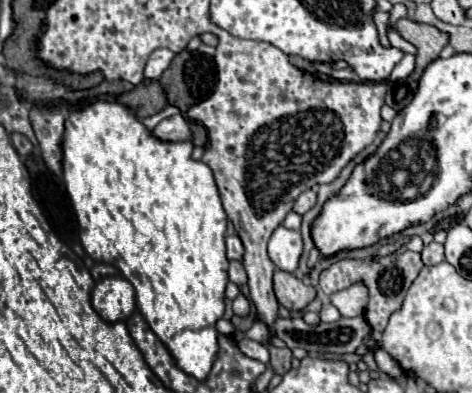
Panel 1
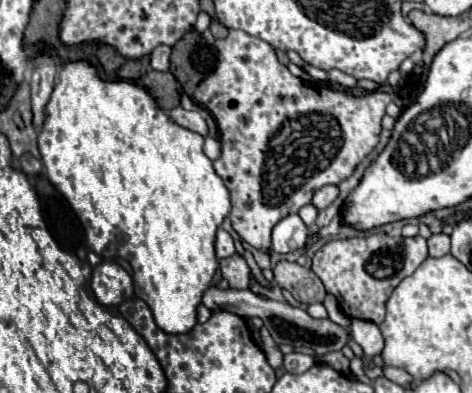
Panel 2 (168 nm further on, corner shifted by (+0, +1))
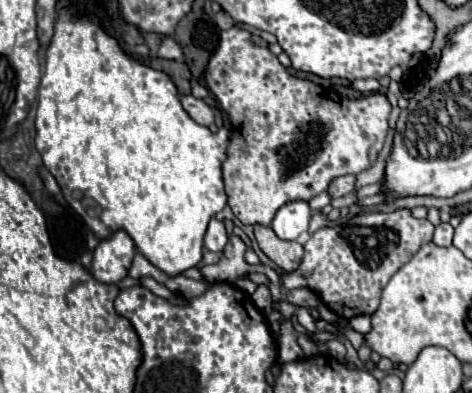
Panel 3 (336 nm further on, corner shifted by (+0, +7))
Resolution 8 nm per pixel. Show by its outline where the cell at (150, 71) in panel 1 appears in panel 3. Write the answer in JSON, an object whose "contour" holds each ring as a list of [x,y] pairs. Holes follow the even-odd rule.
{"contour":[[[172,36],[164,38],[164,42],[160,44],[160,50],[158,50],[158,56],[160,58],[168,58],[168,60],[182,60],[184,58],[182,48],[178,46],[178,42]]]}

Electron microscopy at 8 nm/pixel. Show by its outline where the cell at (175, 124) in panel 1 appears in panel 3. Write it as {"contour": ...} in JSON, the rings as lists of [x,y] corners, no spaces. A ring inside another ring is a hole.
{"contour":[[[188,94],[188,96],[182,96],[182,106],[198,124],[202,124],[202,126],[212,126],[214,124],[214,112],[204,100]]]}

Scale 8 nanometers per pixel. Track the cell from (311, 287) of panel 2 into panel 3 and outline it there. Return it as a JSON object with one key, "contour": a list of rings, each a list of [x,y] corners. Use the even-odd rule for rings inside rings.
{"contour":[[[254,224],[254,234],[262,252],[282,270],[296,270],[302,260],[302,246],[296,240],[280,240],[272,228]]]}

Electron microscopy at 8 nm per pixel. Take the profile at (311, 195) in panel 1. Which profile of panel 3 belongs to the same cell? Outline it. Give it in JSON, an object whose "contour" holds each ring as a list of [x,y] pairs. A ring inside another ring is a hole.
{"contour":[[[340,176],[330,184],[328,192],[332,198],[338,198],[338,196],[354,192],[354,184],[356,184],[356,176]]]}

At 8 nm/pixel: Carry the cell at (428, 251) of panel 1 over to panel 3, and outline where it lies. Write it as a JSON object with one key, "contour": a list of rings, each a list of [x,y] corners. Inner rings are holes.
{"contour":[[[450,224],[436,226],[436,230],[434,230],[434,244],[450,246],[452,244],[452,234],[454,234],[454,228]]]}

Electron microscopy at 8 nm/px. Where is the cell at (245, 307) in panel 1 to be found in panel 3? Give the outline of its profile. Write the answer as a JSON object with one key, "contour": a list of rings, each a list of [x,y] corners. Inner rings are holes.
{"contour":[[[230,236],[228,244],[224,248],[224,256],[218,264],[210,264],[210,266],[198,266],[200,272],[206,276],[206,280],[210,284],[218,284],[218,282],[228,282],[234,284],[236,278],[248,274],[248,272],[268,272],[270,268],[264,268],[262,264],[258,266],[250,266],[244,262],[244,252],[246,252],[246,244],[238,238],[238,236]]]}

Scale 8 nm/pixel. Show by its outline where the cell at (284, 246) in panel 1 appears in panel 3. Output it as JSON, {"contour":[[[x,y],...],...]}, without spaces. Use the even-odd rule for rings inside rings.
{"contour":[[[296,200],[284,204],[276,212],[272,220],[272,230],[282,240],[296,240],[302,232],[308,230],[308,224],[310,224],[310,206],[304,200]]]}

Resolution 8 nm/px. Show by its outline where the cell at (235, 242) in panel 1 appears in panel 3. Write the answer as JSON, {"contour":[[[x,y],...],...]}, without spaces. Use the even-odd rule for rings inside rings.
{"contour":[[[212,218],[208,224],[208,230],[204,234],[204,248],[212,250],[212,252],[220,252],[220,250],[224,250],[226,242],[228,242],[228,234],[226,234],[224,224],[220,220]]]}

